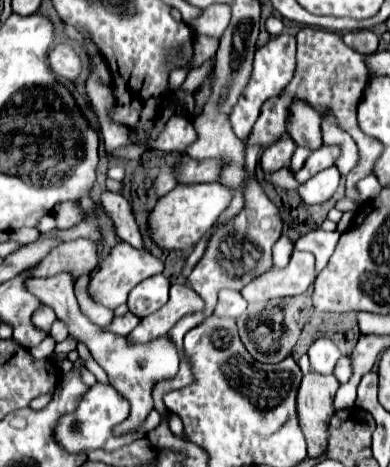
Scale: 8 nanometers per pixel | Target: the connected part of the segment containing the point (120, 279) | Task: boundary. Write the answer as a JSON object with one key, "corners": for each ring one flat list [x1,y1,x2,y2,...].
{"corners":[[118,242,110,256,102,262,102,266,90,276,90,294,94,300,98,300,100,304,108,306,110,310,114,310,116,306,124,304,128,300,128,292,142,282,144,278,150,278,154,274,160,274,164,270,164,262,160,258,156,258,154,254,150,254,146,248,132,248,126,242]]}

